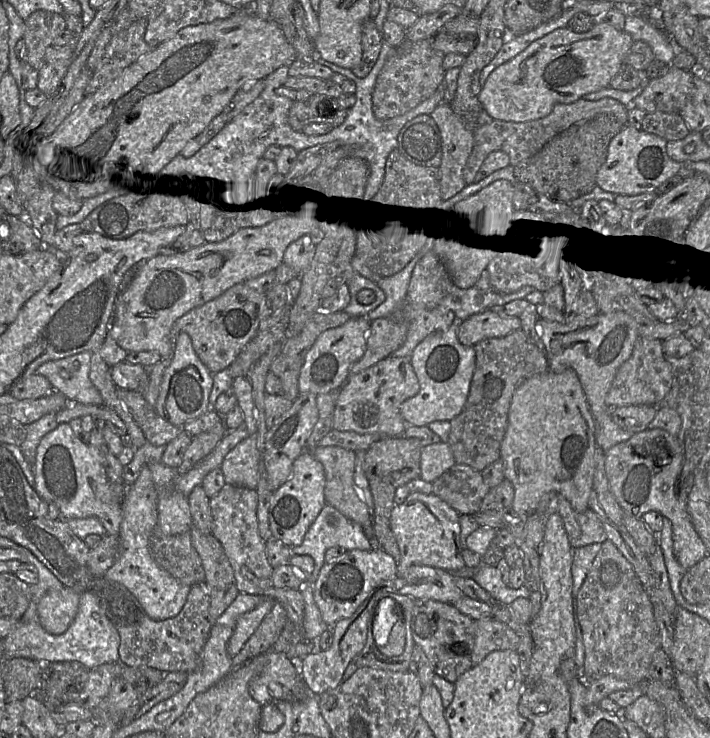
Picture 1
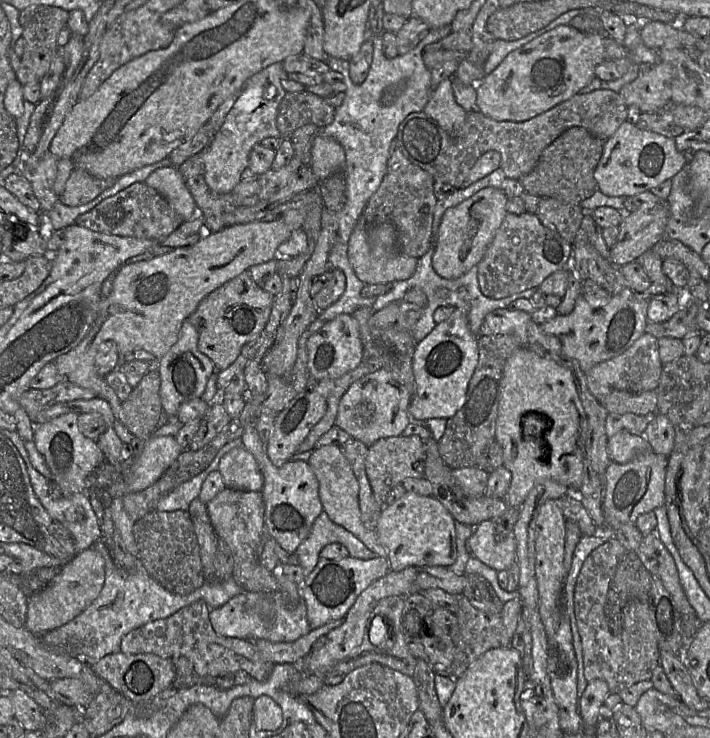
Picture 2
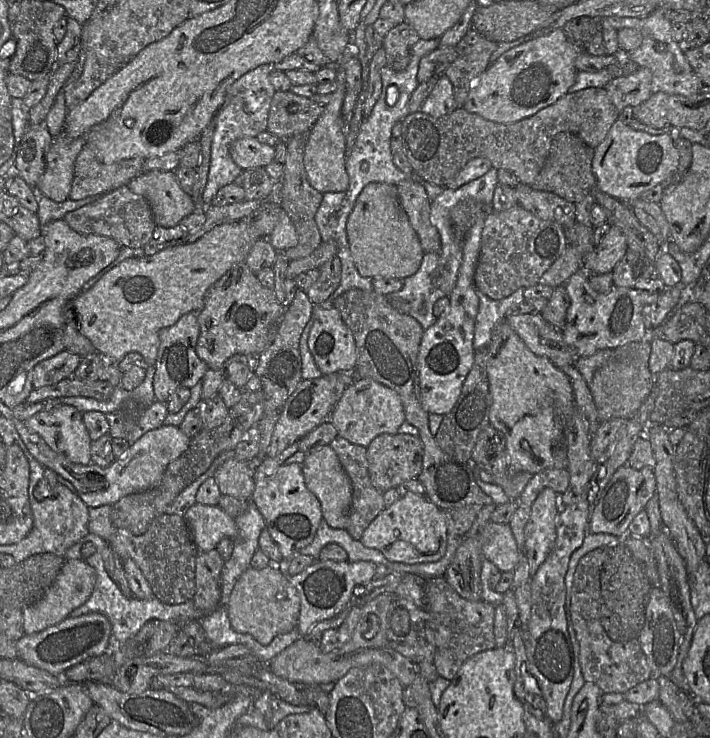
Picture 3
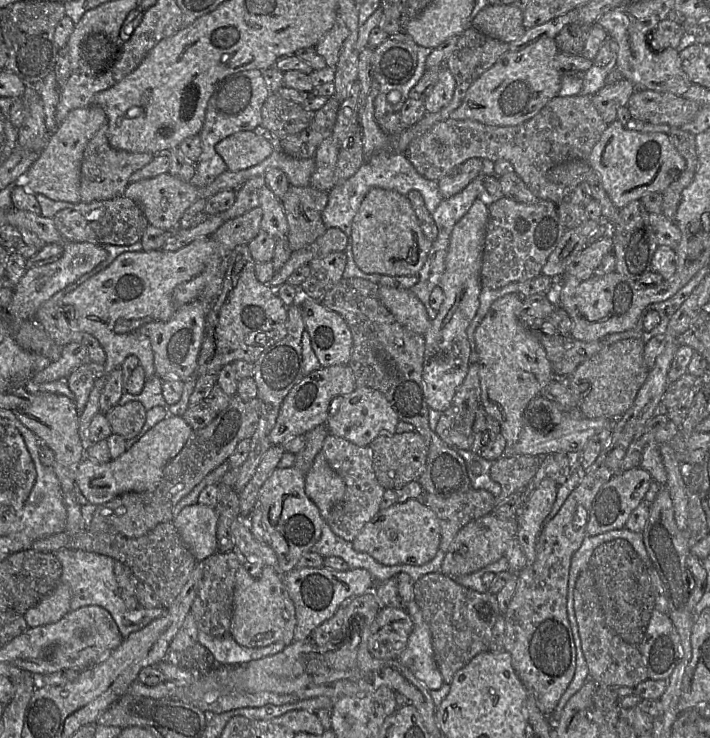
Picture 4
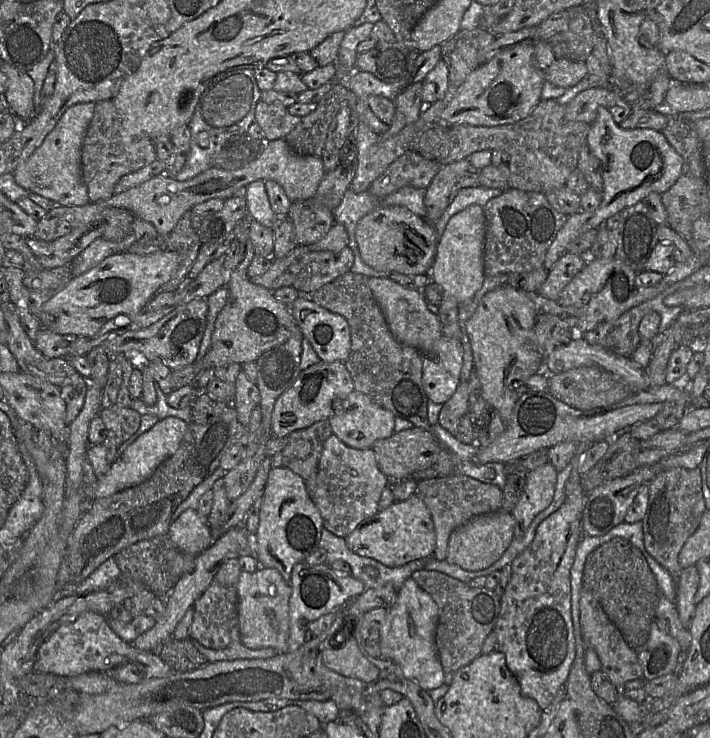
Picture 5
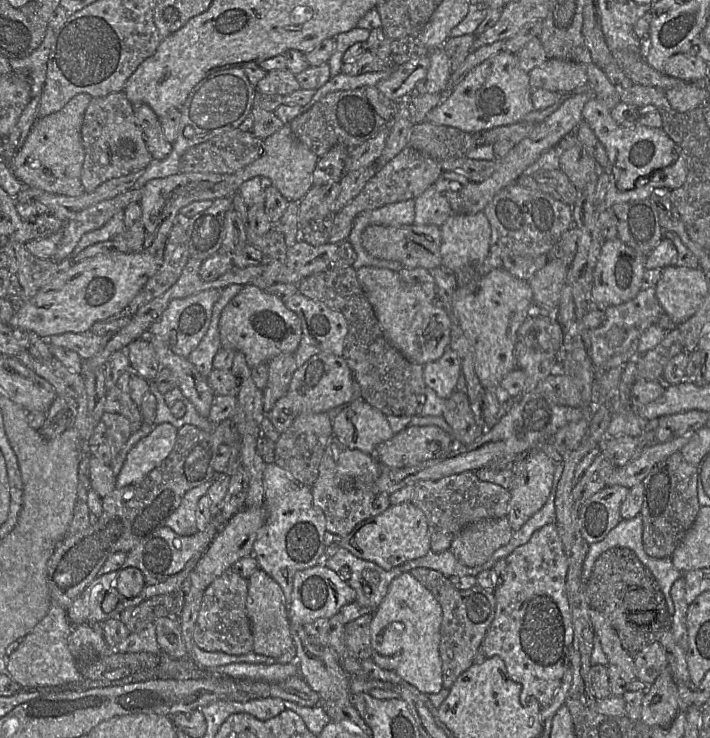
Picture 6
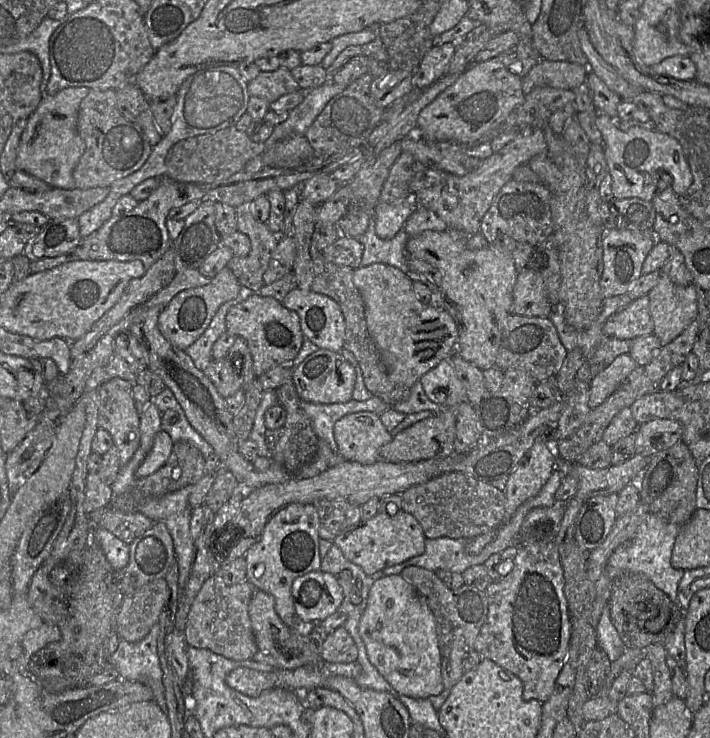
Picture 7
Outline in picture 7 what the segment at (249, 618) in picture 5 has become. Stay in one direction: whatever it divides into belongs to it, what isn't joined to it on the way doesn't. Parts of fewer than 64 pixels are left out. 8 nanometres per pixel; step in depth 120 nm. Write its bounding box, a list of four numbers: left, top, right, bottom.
[248,589,322,670]

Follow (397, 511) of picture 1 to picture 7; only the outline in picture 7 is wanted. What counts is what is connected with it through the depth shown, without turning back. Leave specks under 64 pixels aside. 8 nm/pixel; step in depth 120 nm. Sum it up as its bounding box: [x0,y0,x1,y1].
[336,510,425,575]

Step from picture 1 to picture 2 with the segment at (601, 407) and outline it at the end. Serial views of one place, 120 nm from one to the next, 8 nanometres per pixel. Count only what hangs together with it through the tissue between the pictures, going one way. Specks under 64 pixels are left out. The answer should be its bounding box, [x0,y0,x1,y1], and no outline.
[541,289,651,464]

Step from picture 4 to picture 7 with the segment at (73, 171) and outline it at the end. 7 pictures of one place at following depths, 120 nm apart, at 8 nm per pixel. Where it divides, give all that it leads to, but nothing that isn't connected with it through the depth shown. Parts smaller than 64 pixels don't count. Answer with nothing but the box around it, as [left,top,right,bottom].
[16,87,89,189]

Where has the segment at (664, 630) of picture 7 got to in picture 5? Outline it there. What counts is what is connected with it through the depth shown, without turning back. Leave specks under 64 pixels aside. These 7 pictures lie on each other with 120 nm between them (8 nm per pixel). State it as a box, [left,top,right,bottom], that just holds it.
[583,538,660,652]

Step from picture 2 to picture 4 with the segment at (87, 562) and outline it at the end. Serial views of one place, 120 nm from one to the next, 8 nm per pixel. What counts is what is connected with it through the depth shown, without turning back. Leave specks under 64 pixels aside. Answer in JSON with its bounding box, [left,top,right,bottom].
[24,582,71,628]

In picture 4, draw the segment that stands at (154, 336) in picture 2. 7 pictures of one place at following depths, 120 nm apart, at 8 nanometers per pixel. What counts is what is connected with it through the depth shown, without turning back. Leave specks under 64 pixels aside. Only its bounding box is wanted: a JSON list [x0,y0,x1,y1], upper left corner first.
[62,237,226,448]

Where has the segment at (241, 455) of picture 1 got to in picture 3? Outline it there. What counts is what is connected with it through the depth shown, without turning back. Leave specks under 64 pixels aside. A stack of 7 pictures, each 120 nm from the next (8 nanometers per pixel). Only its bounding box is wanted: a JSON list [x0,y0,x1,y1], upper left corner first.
[214,458,255,499]

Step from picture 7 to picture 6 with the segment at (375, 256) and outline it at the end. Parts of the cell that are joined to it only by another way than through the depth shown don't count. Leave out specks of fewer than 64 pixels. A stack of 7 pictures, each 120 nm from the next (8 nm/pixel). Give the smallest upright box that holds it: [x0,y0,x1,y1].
[348,199,415,272]

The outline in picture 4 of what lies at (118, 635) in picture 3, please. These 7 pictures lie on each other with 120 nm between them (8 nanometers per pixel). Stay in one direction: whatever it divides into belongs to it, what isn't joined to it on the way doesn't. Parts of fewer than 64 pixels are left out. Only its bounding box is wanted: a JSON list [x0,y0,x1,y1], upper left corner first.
[55,548,167,639]

